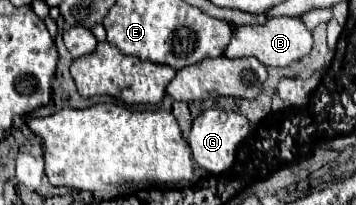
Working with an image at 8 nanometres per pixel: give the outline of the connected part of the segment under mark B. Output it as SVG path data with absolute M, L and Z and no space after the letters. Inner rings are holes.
M272 17L264 25L242 25L234 29L234 41L226 47L226 57L242 59L256 57L266 67L288 67L294 61L300 61L312 51L314 39L310 29L302 23L300 17Z

